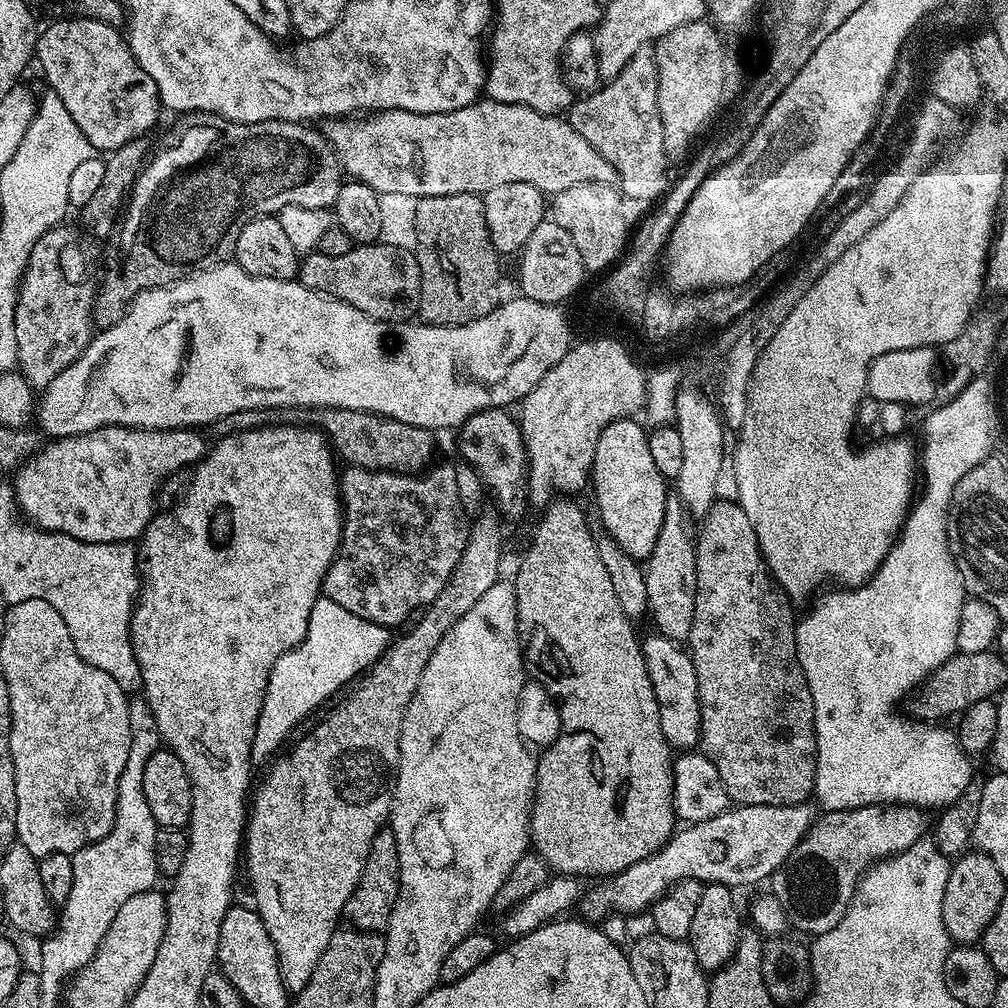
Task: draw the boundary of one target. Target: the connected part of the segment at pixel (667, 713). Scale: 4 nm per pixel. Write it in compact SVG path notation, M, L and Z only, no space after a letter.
M651 635L643 637L640 653L644 656L646 670L650 674L650 686L654 686L662 734L669 748L673 750L695 749L700 743L700 699L698 674L694 670L689 649L665 636Z

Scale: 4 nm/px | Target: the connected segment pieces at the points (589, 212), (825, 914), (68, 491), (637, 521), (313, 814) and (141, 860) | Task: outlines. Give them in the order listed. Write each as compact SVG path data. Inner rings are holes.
M584 182L555 193L550 200L550 216L574 238L585 269L589 273L603 273L619 261L633 235L638 220L632 217L631 207L633 205L616 184Z
M866 804L863 808L847 808L841 812L825 811L824 817L817 819L813 823L812 831L807 836L802 837L798 842L798 846L794 846L794 850L786 858L786 862L782 862L782 866L776 872L772 873L770 877L771 895L775 896L778 902L781 903L782 910L788 915L788 923L793 929L801 928L804 932L812 932L811 934L819 934L830 930L834 926L838 926L840 919L846 914L848 904L852 900L853 894L856 893L856 885L860 883L860 877L872 867L874 862L879 862L889 856L897 856L900 852L905 852L910 846L921 843L922 837L920 836L924 832L924 820L919 811L913 810L908 806L901 806L898 804Z
M100 428L97 432L87 432L81 436L61 436L48 442L48 445L41 447L39 451L28 457L23 464L19 465L15 473L16 484L14 483L14 500L27 523L44 529L45 532L61 532L70 538L78 538L82 542L94 542L95 544L127 544L139 541L143 536L146 526L152 521L154 509L152 499L156 496L156 487L160 480L180 472L183 468L191 469L200 463L204 458L206 443L200 437L199 431L191 428L166 428L163 430L149 430L147 428Z
M625 418L610 422L606 430L598 438L598 446L594 450L591 479L596 480L596 508L595 511L604 523L604 531L626 554L637 562L647 561L648 555L654 550L654 542L658 542L658 530L662 530L662 518L666 514L666 502L670 495L670 488L666 485L666 477L654 466L654 457L650 455L648 432L639 424L639 419Z
M484 510L479 516L471 521L470 527L466 532L466 539L464 542L464 549L462 550L462 558L458 558L458 566L454 566L454 574L450 574L450 578L446 582L446 586L442 586L442 590L438 594L438 598L434 598L432 603L427 608L423 609L420 621L409 630L405 636L400 636L389 643L387 650L380 655L380 659L372 665L374 674L366 674L363 680L366 681L366 686L358 686L355 693L349 695L348 706L338 714L329 711L325 715L325 720L317 726L313 732L308 732L272 769L268 772L268 777L260 784L260 789L255 792L250 800L250 811L246 816L246 831L242 837L242 860L248 863L248 884L252 887L252 896L256 899L254 903L254 911L260 915L260 921L266 926L266 930L270 934L270 938L276 947L276 957L280 959L280 977L284 979L284 987L289 990L299 990L306 986L306 982L312 976L312 971L316 969L318 958L322 958L322 954L326 950L326 946L330 942L333 932L337 931L338 925L341 923L344 904L350 898L350 894L354 894L354 890L358 886L358 878L364 869L364 863L368 860L368 852L372 848L372 840L375 838L377 832L385 827L386 821L390 816L390 809L392 807L392 794L394 791L394 773L396 771L396 762L400 759L400 723L404 717L406 706L410 702L410 698L414 694L414 690L420 681L420 668L418 662L423 665L430 662L430 654L434 654L434 650L438 646L438 642L442 642L442 638L454 626L454 622L458 622L458 618L462 618L462 614L466 614L466 610L470 610L470 606L474 606L474 602L478 602L478 598L482 598L482 594L486 594L486 590L490 590L490 586L494 586L501 579L500 576L500 555L504 552L504 532L500 529L502 517L499 512L495 510Z
M129 699L128 717L132 741L126 766L116 787L116 821L111 830L98 842L87 844L82 850L72 853L74 882L70 886L68 901L62 905L61 912L64 913L61 916L59 913L58 927L55 931L39 941L40 1003L44 1006L58 1000L66 981L92 960L110 922L114 922L122 902L126 902L134 894L149 891L155 885L152 883L158 880L156 871L158 825L150 814L150 808L146 806L142 794L142 770L150 754L161 747L162 741L147 700Z

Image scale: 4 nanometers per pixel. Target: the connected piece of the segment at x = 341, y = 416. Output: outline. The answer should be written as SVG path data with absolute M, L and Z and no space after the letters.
M260 408L240 410L224 415L208 426L213 441L230 434L267 427L308 427L324 433L332 450L355 468L378 472L398 472L415 475L425 471L433 461L433 433L422 427L410 426L388 417L378 417L371 412L342 410L341 408Z

